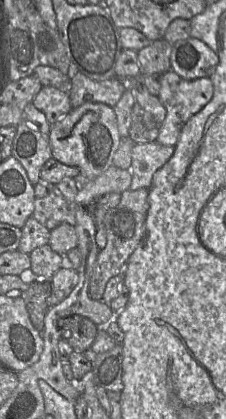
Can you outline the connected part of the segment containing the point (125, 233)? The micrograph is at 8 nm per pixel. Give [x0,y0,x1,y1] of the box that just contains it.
[88,189,149,300]

